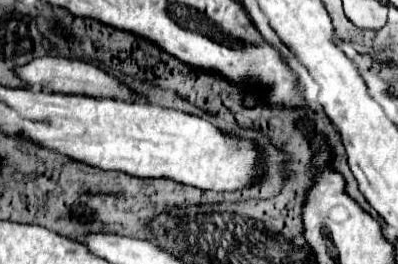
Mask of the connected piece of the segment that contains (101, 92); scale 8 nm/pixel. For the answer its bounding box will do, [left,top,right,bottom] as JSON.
[17,57,139,101]

